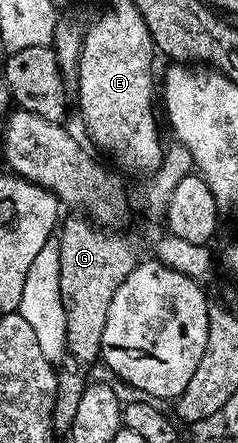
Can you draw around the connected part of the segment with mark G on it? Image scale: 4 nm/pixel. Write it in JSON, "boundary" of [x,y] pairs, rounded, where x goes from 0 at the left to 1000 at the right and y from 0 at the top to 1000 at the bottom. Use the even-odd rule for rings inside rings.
{"boundary":[[[328,490],[345,492],[294,492],[282,501],[273,494],[256,503],[235,544],[252,560],[252,677],[269,686],[277,725],[277,799],[311,806],[336,824],[361,826],[374,817],[416,815],[429,797],[429,752],[437,731],[454,722],[454,686],[471,686],[471,668],[487,668],[487,650],[521,641],[529,625],[580,598],[588,576],[538,530],[479,528],[496,524],[399,506],[374,490]]]}

